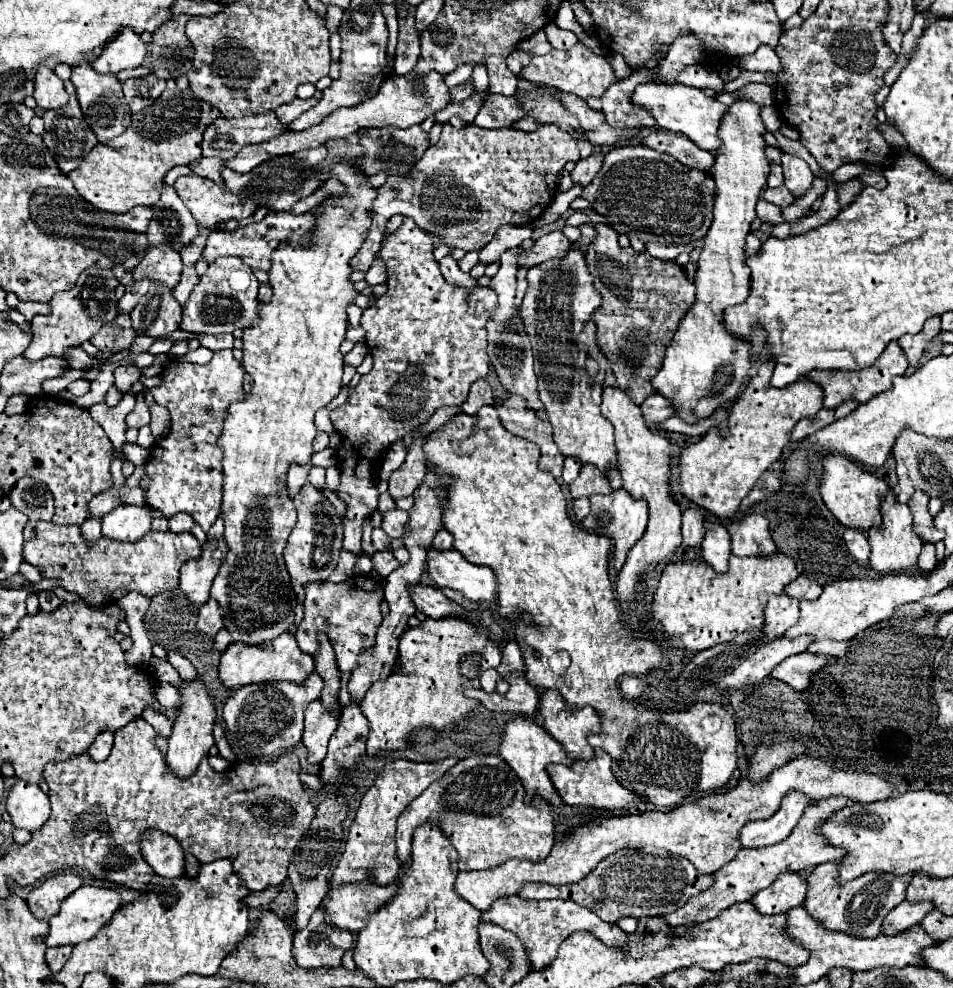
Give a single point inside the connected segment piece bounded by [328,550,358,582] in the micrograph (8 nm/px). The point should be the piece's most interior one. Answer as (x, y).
(345, 567)

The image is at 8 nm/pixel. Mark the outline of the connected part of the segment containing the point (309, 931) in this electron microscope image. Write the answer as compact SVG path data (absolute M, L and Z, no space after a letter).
M318 908L304 930L294 932L294 958L302 968L336 968L342 962L342 954L354 944L354 934L338 930L324 920L324 912Z

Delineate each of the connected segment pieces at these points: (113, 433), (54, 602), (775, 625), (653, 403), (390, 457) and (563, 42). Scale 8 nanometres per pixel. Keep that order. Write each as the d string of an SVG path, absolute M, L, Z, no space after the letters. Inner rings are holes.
M126 392L124 398L120 400L118 406L108 408L104 404L94 404L94 420L104 428L106 436L110 438L110 442L114 444L114 448L122 454L122 444L124 444L124 432L126 432L126 414L130 414L134 410L136 398Z
M40 592L38 598L40 598L40 610L46 610L46 612L52 612L62 602L54 592Z
M784 592L772 596L766 606L766 624L764 624L764 642L782 636L798 620L798 600L786 596Z
M662 394L648 396L640 408L642 408L648 428L654 428L658 422L662 422L674 414L674 404L670 404L670 400L666 400Z
M398 440L394 442L388 452L384 454L384 460L382 460L382 466L378 470L378 476L376 476L376 486L378 486L378 492L386 492L388 490L388 478L394 470L398 470L402 466L402 460L406 458L406 446L404 446L404 440Z
M554 22L548 24L548 26L544 28L544 32L546 32L548 42L550 42L552 48L556 48L556 50L568 50L570 46L574 46L574 44L578 42L578 38L576 38L574 32L562 30L562 28L558 28Z

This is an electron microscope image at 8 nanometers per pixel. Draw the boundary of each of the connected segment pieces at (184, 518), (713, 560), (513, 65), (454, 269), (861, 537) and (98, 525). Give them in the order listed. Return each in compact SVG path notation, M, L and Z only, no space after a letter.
M186 512L172 516L168 522L170 522L170 530L172 530L172 532L188 532L188 530L194 526L192 516L186 514Z
M710 524L704 540L700 544L704 560L716 570L726 572L728 570L728 558L730 558L730 536L728 530L722 524Z
M512 52L510 56L508 56L508 68L518 76L518 78L522 78L522 68L528 64L528 60L530 60L530 54L524 54L524 52Z
M448 254L446 258L440 260L440 270L442 270L442 276L450 282L450 284L458 284L458 286L466 286L466 288L478 288L478 280L474 280L470 274L464 274L460 268L458 268L458 262Z
M848 528L844 532L844 540L848 546L848 552L854 556L858 564L866 564L870 558L870 544L866 540L866 532L858 532L854 528Z
M92 516L90 520L84 522L84 538L90 540L90 542L94 542L94 540L98 540L102 536L100 530L102 530L102 520L100 518Z

